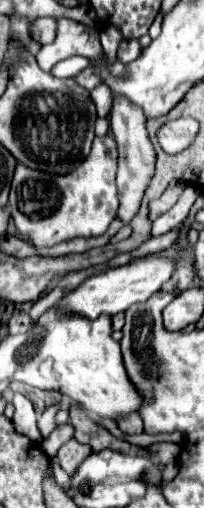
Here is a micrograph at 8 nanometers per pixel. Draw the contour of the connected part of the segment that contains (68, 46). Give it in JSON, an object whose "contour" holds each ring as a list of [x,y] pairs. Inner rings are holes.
{"contour":[[[56,18],[56,38],[52,44],[46,44],[36,54],[36,60],[44,72],[50,72],[54,64],[66,60],[70,56],[84,56],[90,60],[92,68],[106,68],[114,78],[126,78],[128,70],[120,60],[108,62],[106,52],[102,50],[98,32],[92,28],[84,28],[82,24],[66,18]]]}

